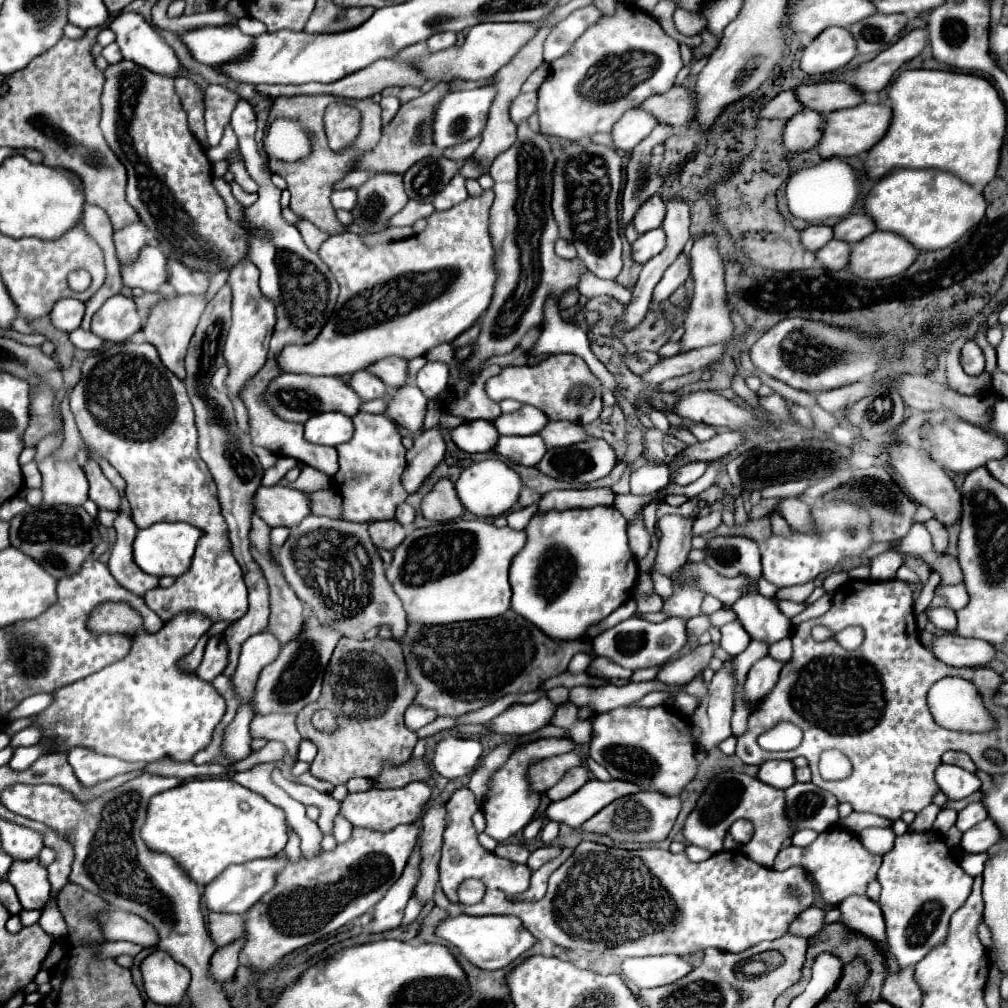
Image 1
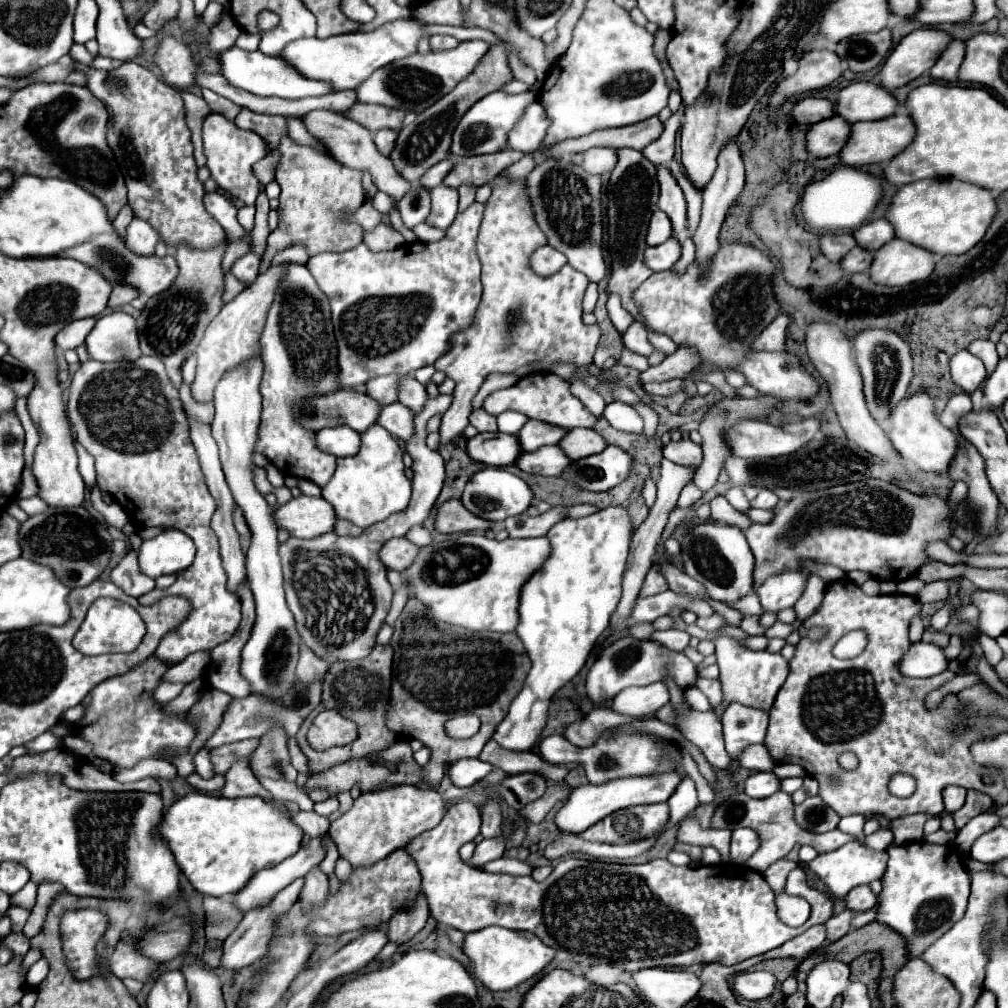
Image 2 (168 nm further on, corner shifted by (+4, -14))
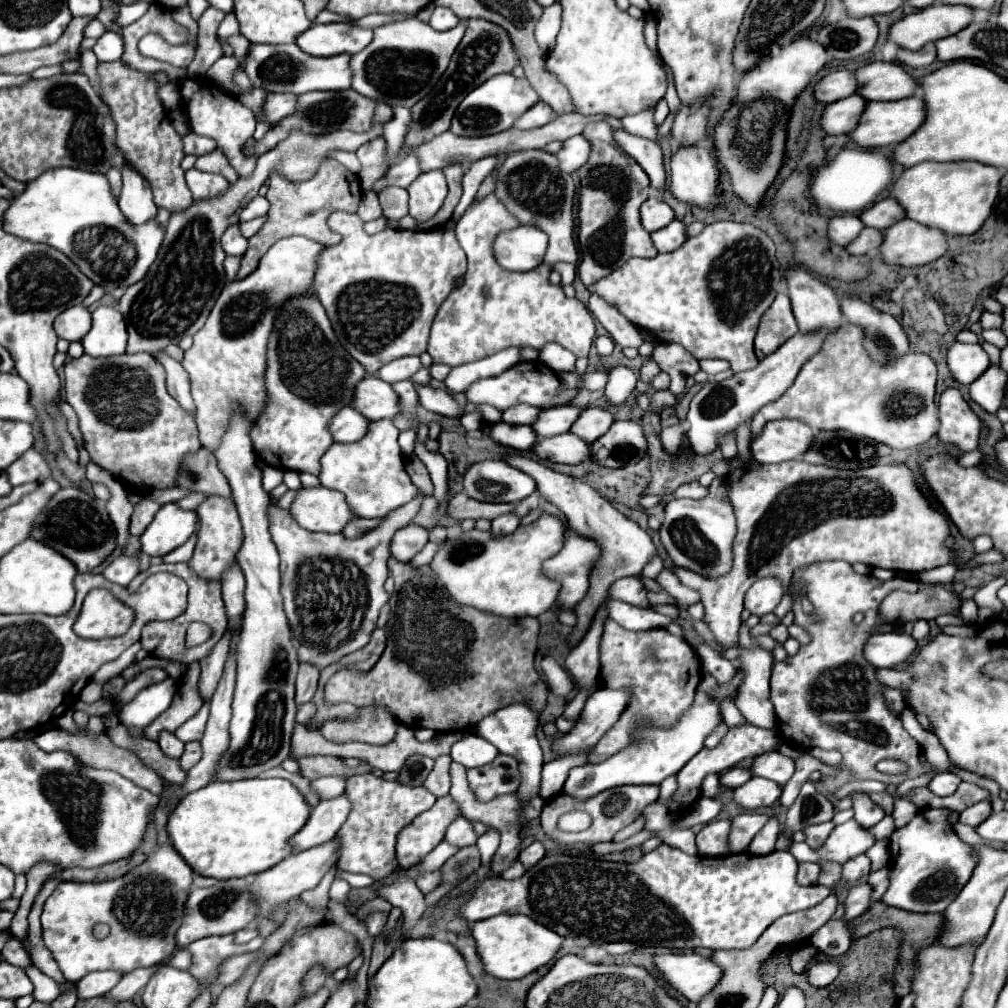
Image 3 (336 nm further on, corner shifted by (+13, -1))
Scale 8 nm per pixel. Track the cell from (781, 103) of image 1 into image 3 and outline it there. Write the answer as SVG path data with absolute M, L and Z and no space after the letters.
M834 71L828 73L818 85L816 85L816 99L822 103L834 103L844 97L850 97L858 89L858 81L852 71Z

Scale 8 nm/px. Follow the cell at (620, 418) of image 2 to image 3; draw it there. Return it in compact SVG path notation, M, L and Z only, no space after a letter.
M614 367L610 371L610 379L606 383L604 397L610 399L612 403L624 403L632 395L632 391L636 387L636 381L638 381L638 377L634 375L632 369L628 369L628 367Z

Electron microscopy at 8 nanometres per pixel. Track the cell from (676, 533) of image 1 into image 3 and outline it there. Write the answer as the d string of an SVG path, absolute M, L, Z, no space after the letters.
M622 577L610 585L610 597L636 605L636 607L648 607L646 601L646 587L638 577Z

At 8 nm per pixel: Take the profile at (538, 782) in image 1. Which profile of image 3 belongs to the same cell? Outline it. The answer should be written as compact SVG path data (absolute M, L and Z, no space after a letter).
M500 753L492 763L468 769L466 779L478 801L490 801L498 795L514 793L520 785L518 761L514 761L510 755Z

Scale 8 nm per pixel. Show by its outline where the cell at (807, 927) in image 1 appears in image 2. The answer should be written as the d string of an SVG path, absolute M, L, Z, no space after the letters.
M849 910L841 912L839 916L831 916L831 918L825 922L827 940L829 940L829 942L835 942L835 940L839 940L841 936L845 936L845 934L849 932L851 918L853 918L853 912L849 912Z

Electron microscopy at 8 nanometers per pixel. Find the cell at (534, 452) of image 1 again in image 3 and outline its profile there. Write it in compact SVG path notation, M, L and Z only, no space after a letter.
M574 433L540 439L538 445L534 445L534 451L540 459L548 459L552 463L576 465L590 459L590 443L582 441Z

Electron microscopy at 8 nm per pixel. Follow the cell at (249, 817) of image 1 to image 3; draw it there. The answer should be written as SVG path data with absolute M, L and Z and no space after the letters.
M242 779L230 783L210 783L190 795L186 795L168 819L168 833L176 851L188 861L194 873L216 879L232 879L232 877L248 877L278 861L286 859L294 849L290 849L290 837L302 829L310 817L310 805L304 795L294 789L294 785L286 779Z

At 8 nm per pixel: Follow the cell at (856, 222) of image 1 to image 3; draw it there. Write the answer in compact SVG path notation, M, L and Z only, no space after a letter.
M886 197L882 201L876 201L870 209L860 213L860 219L866 227L874 229L888 229L890 225L902 221L906 217L902 205L894 197Z

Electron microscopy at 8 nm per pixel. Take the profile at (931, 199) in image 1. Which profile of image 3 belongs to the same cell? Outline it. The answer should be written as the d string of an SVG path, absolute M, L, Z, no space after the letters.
M978 161L918 163L904 169L892 187L892 195L900 201L908 219L920 221L928 227L938 227L946 235L970 235L982 227L986 217L990 217L1002 173L1002 169Z

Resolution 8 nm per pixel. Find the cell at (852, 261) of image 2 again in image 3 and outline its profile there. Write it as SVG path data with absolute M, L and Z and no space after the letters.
M864 227L862 233L858 235L858 239L854 239L846 249L852 255L866 255L866 253L876 251L882 245L882 241L884 241L884 231L882 229Z

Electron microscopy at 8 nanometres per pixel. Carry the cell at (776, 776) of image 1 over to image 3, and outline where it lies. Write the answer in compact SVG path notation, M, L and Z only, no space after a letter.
M742 765L742 767L732 767L732 769L728 769L726 773L720 775L720 785L722 785L722 787L736 789L736 787L744 785L750 777L752 777L752 775L750 775L750 769L748 769L748 767L744 767L744 765Z

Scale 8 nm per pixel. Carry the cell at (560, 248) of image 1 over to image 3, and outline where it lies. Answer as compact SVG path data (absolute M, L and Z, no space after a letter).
M518 225L518 229L502 231L494 239L494 257L508 271L536 269L546 253L548 237L534 225Z

